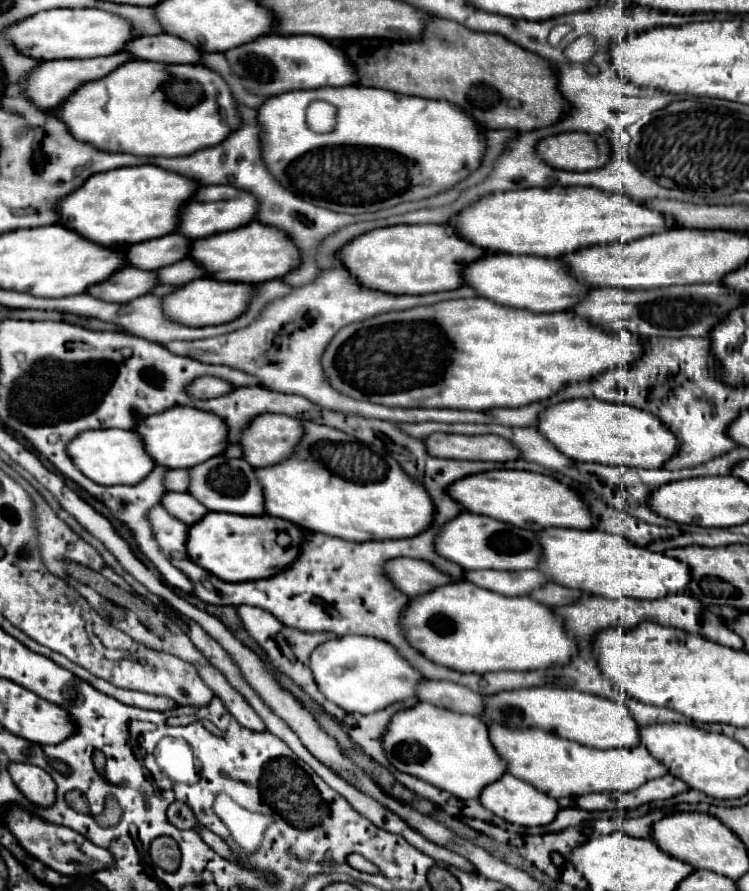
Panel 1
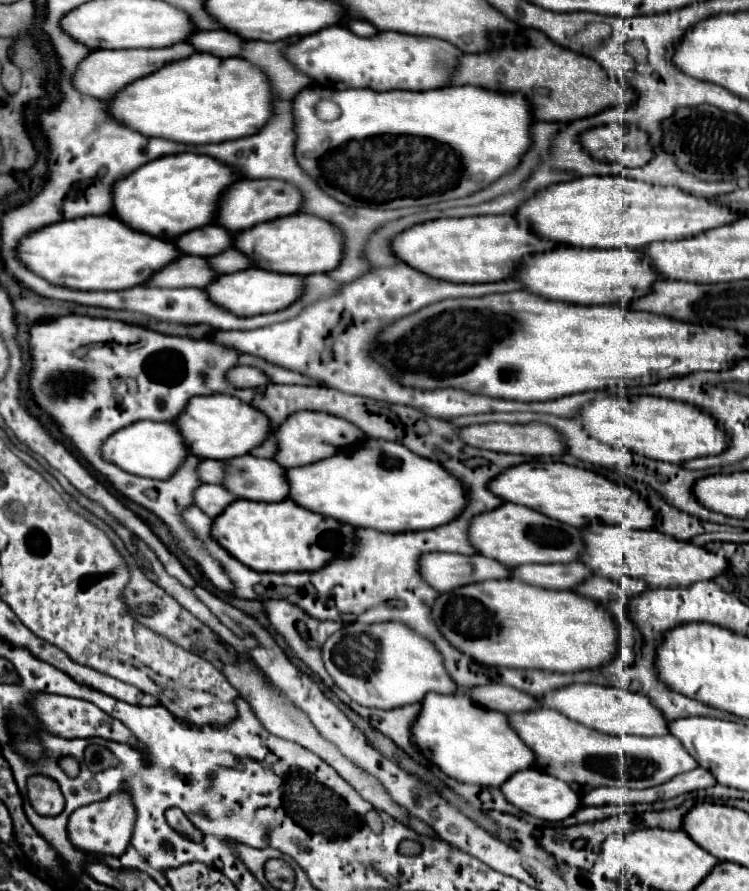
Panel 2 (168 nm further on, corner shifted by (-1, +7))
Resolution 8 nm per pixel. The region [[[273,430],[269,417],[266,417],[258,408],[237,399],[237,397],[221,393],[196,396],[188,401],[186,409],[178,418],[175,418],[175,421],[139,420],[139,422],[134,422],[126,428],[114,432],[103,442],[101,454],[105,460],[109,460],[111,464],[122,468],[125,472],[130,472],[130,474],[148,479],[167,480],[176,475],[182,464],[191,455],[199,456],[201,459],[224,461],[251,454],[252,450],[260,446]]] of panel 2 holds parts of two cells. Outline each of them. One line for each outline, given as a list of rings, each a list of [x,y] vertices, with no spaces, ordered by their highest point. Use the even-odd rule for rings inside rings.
[[[221,393],[191,398],[186,409],[175,421],[193,456],[199,456],[201,459],[224,461],[251,454],[252,450],[260,446],[266,436],[274,430],[269,417],[261,410],[237,397]]]
[[[139,420],[114,432],[103,442],[101,454],[125,472],[155,480],[167,480],[176,475],[185,460],[193,455],[177,421],[154,420]]]

